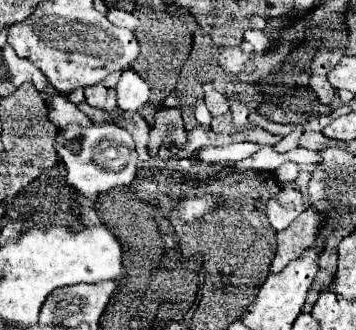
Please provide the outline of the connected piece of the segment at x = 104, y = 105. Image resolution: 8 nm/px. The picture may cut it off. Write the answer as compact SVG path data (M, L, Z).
M114 73L110 77L106 77L104 81L100 81L98 85L86 89L86 103L96 107L96 109L104 109L104 111L114 111L118 109L116 105L116 83L118 83L120 73Z

